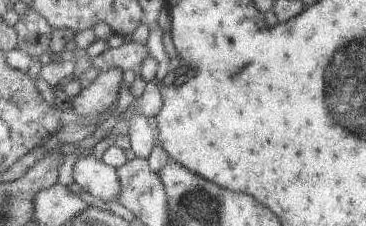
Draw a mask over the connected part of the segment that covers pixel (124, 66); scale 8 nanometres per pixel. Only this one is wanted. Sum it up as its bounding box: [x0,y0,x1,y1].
[94,42,150,73]

